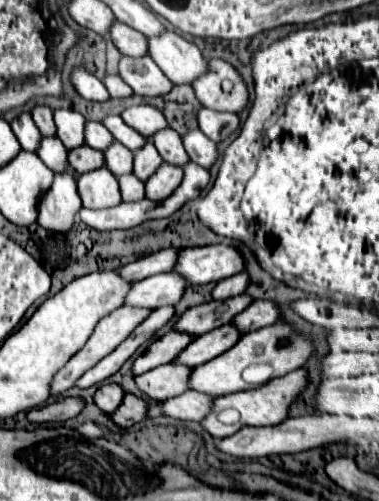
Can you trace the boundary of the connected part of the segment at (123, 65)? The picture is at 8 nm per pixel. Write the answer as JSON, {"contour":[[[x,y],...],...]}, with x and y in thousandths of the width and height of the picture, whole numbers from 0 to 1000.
{"contour":[[[319,116],[314,152],[367,192],[435,192],[456,180],[451,160],[398,116]]]}

